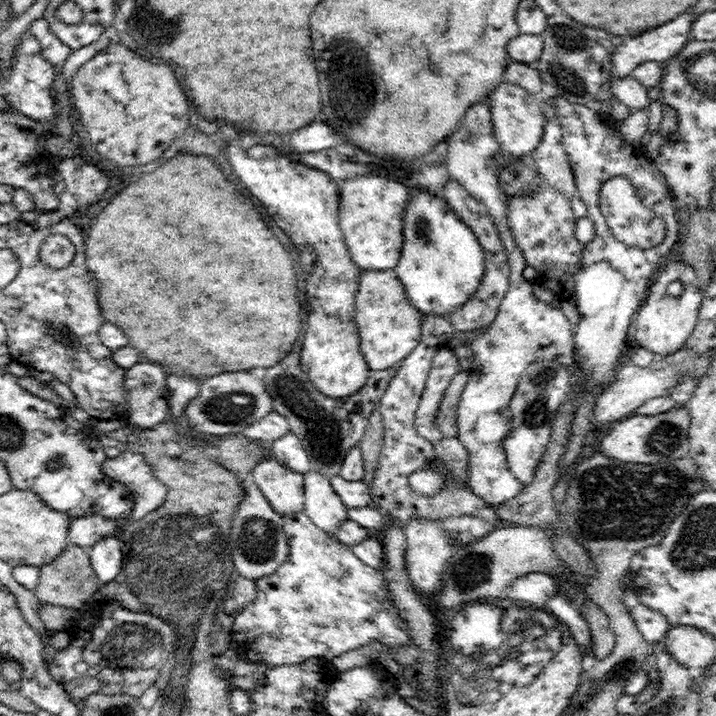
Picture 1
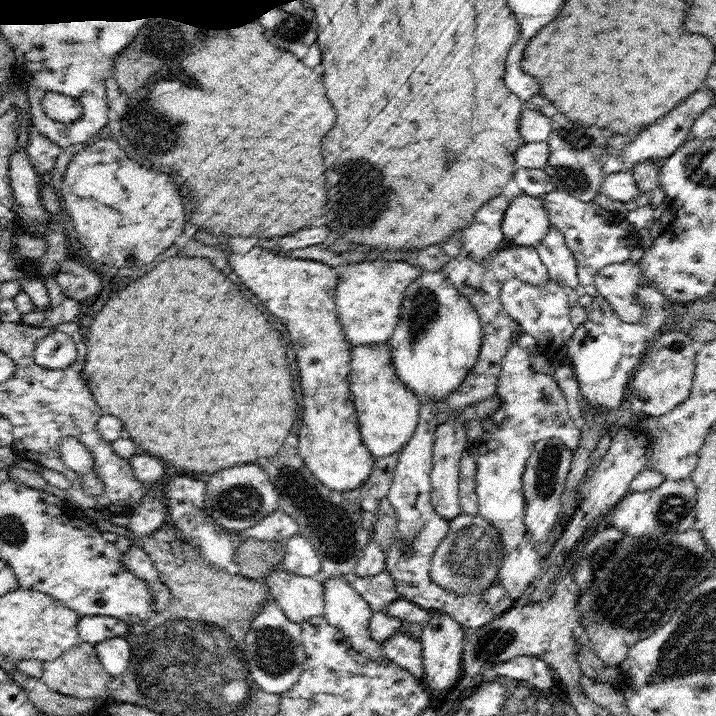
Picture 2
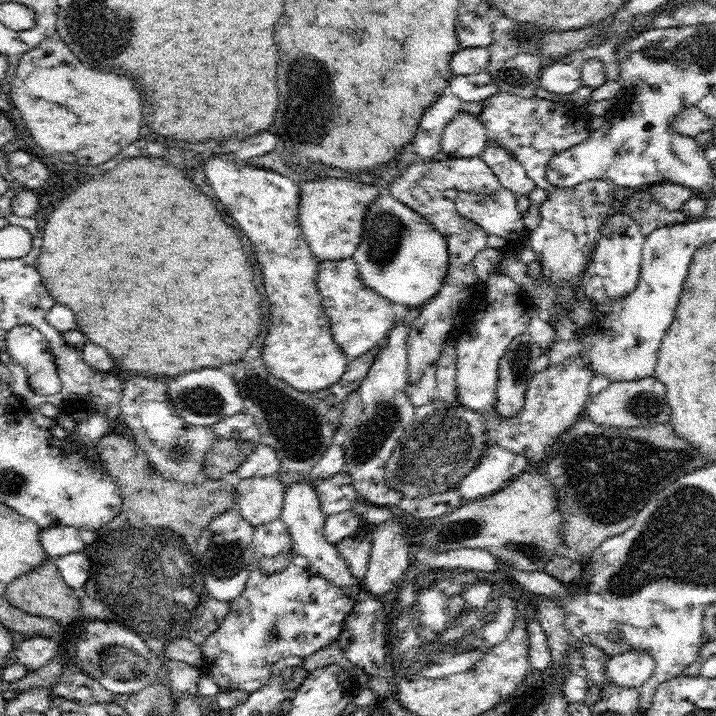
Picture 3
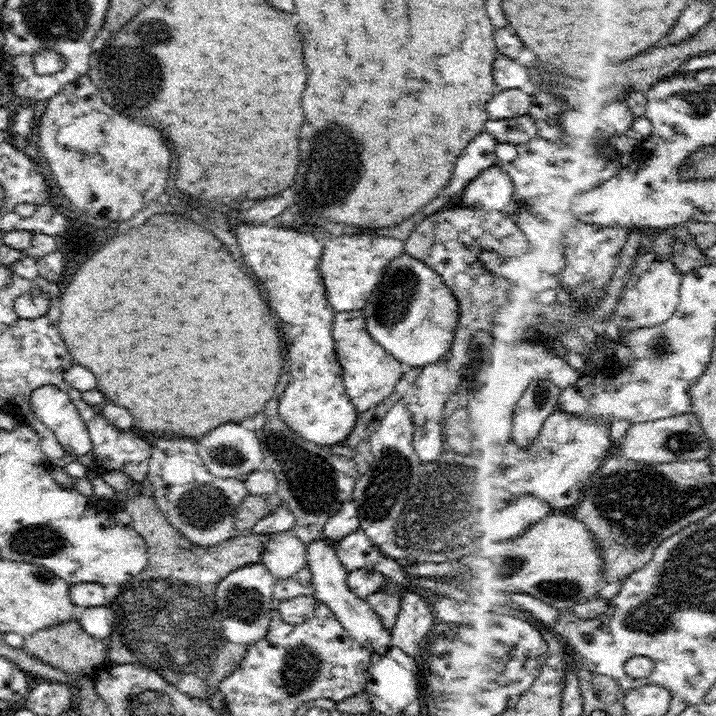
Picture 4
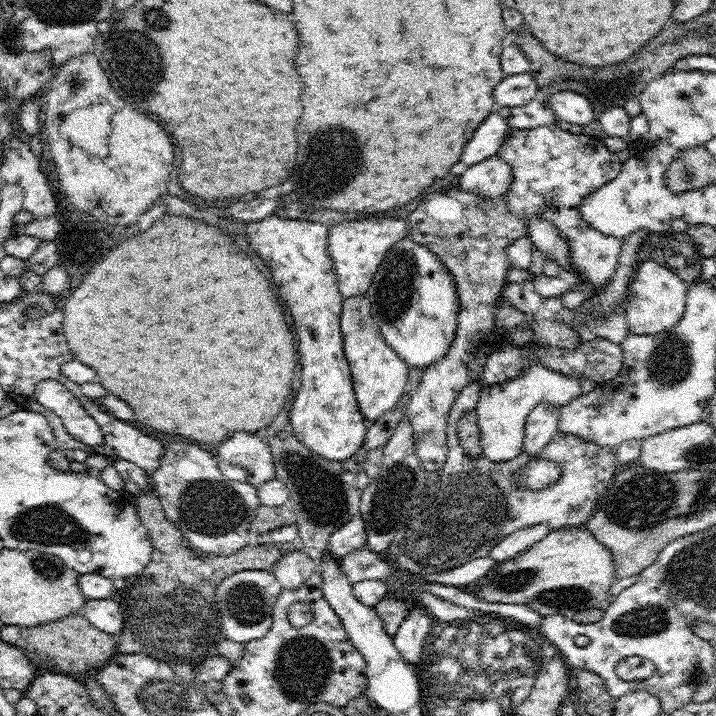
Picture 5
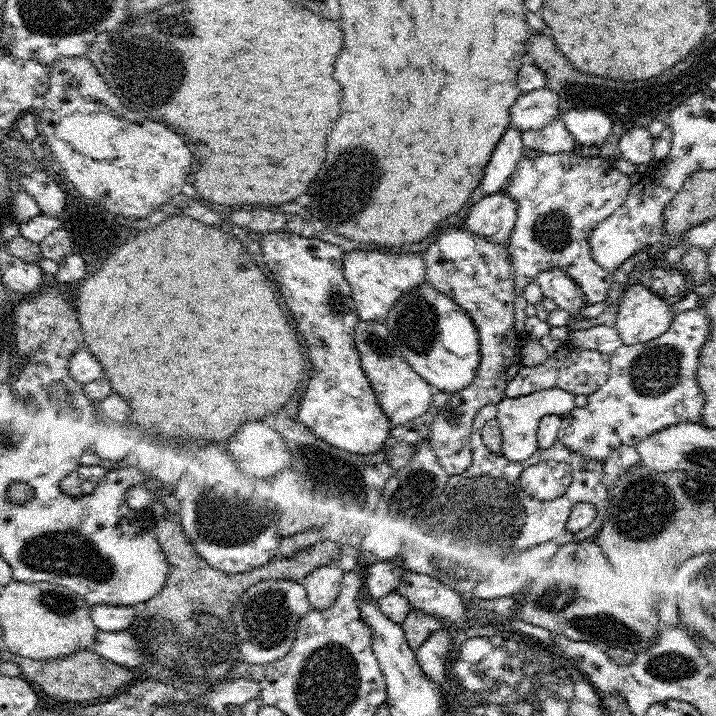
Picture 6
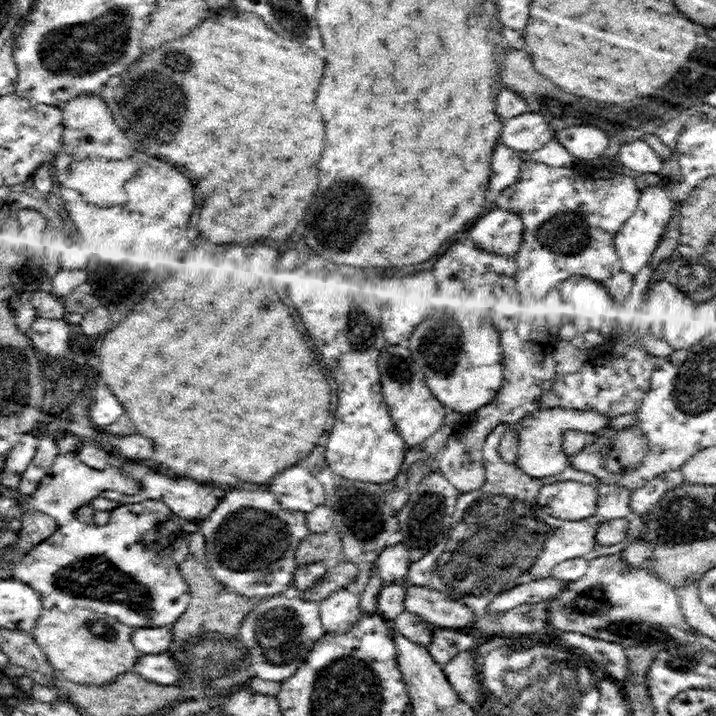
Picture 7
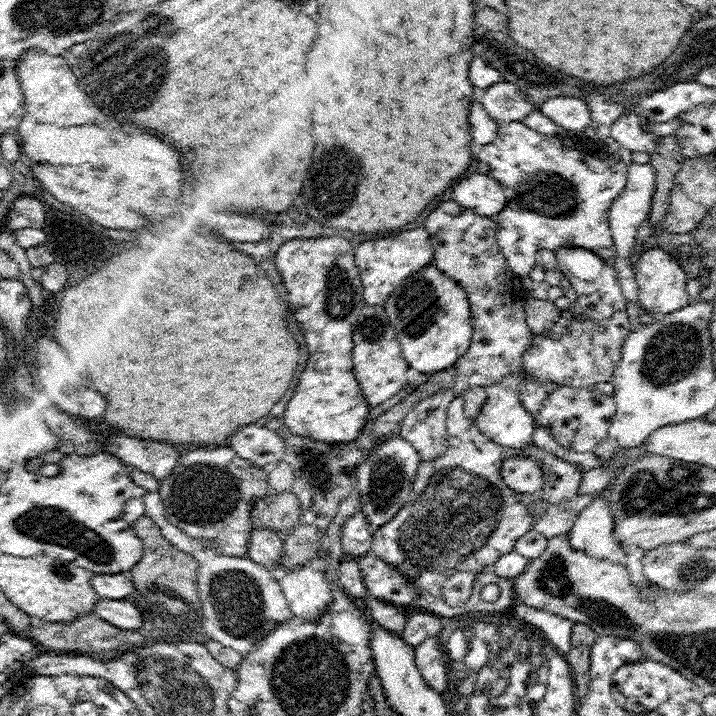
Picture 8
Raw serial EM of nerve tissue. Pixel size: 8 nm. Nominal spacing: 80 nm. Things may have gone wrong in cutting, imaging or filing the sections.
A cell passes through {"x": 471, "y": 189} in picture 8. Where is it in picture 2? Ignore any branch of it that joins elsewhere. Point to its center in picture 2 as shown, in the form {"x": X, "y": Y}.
{"x": 527, "y": 222}

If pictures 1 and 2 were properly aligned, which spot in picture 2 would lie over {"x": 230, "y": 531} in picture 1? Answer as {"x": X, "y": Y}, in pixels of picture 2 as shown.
{"x": 243, "y": 638}

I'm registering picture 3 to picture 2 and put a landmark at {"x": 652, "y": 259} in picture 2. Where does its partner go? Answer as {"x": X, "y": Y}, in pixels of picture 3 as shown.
{"x": 601, "y": 142}

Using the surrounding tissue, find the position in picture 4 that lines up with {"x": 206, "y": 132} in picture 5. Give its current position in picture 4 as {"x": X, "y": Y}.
{"x": 207, "y": 138}

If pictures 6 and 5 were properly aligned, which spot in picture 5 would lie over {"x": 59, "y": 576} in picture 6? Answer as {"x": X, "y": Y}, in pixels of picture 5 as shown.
{"x": 49, "y": 547}

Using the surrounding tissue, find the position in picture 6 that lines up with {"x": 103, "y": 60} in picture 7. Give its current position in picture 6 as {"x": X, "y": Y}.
{"x": 92, "y": 17}

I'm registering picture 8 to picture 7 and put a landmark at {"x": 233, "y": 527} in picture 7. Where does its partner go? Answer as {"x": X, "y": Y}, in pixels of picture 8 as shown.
{"x": 186, "y": 480}

